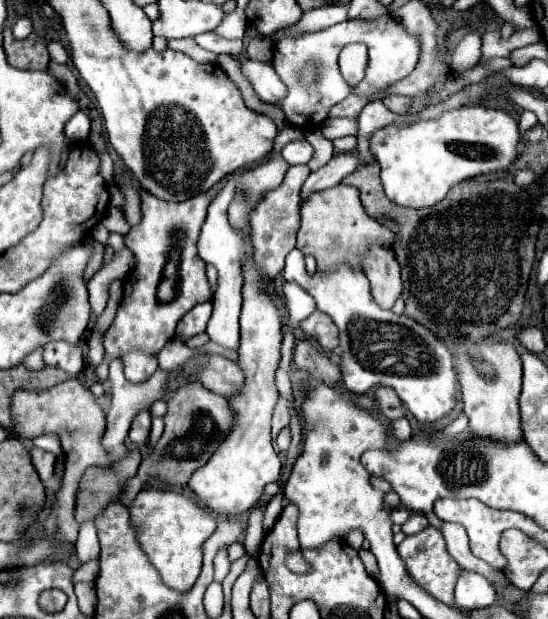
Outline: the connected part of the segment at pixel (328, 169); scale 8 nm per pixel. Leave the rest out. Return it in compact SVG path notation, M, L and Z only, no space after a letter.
M354 152L336 154L324 168L320 168L308 176L308 180L304 182L304 186L300 190L300 200L304 202L312 192L320 192L320 190L340 184L342 178L348 176L350 172L354 172L358 166L362 166L358 154L354 154Z

